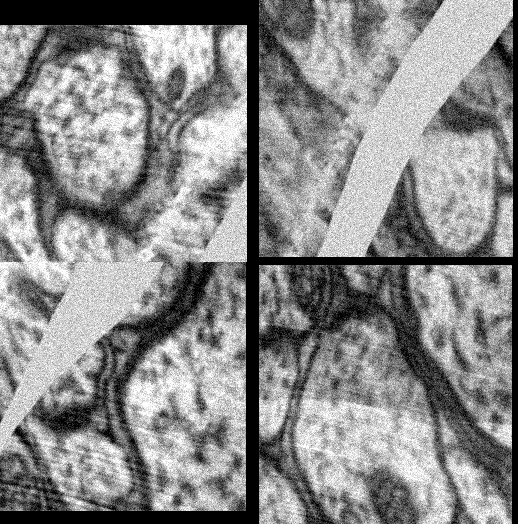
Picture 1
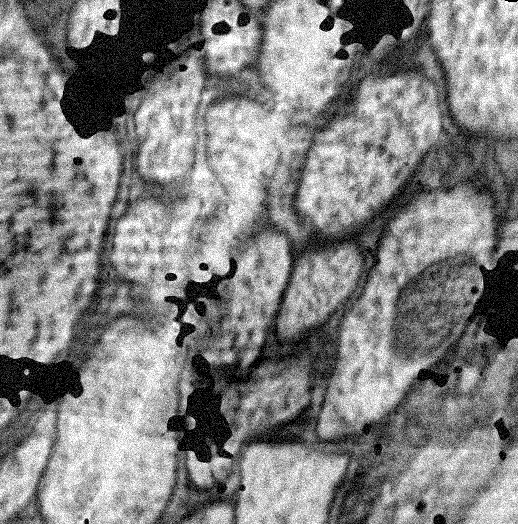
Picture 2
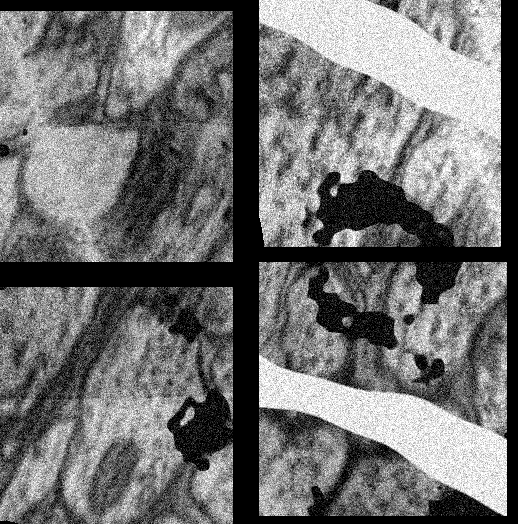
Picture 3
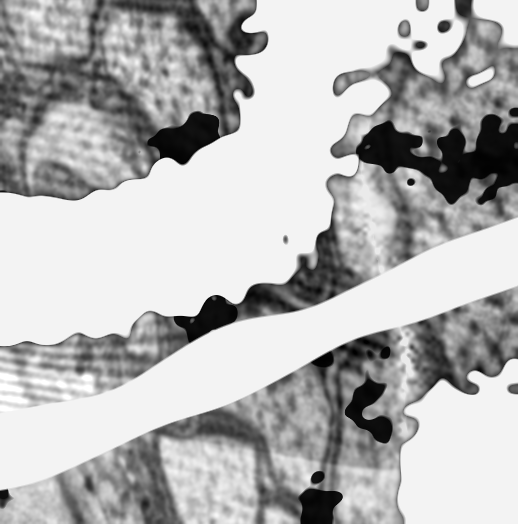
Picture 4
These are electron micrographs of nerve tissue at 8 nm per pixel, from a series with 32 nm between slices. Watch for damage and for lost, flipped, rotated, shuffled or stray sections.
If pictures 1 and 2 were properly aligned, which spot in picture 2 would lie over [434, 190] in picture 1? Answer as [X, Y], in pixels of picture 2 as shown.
[305, 507]

